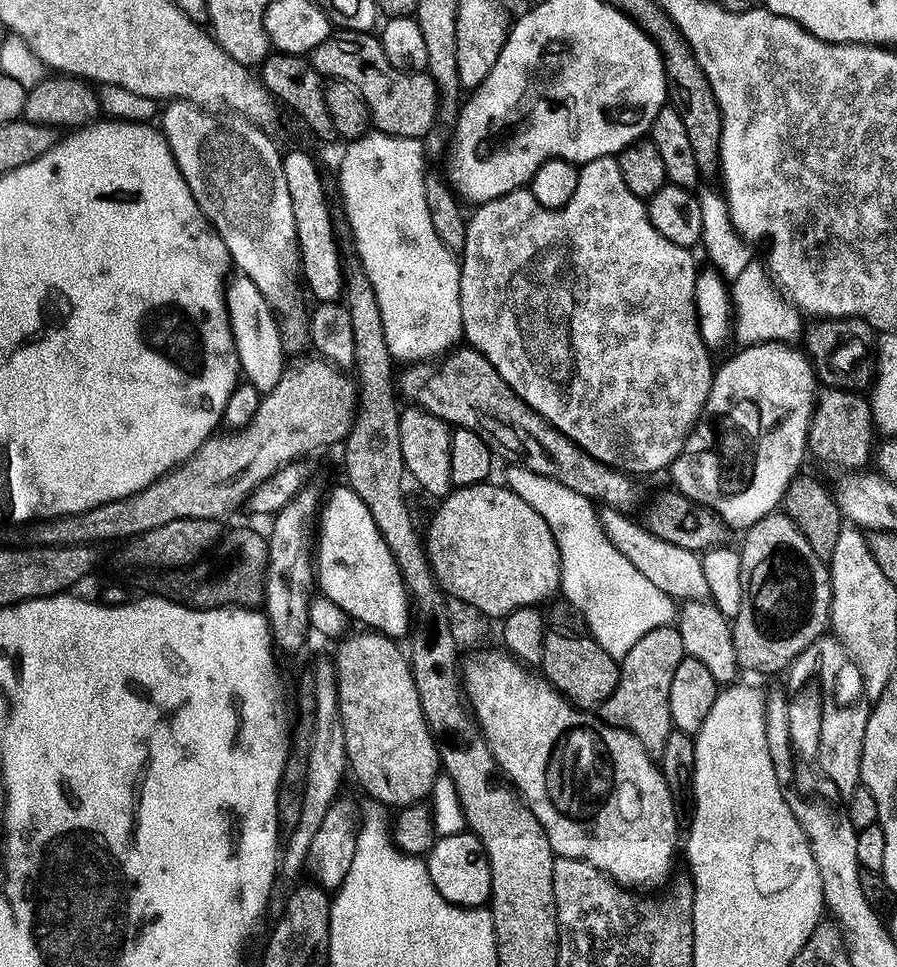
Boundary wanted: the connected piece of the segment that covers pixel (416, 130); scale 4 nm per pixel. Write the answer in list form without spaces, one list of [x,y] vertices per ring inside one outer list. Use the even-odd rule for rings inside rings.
[[[337,31],[326,38],[310,54],[320,75],[333,80],[350,82],[368,107],[370,124],[375,131],[391,136],[420,140],[437,123],[439,92],[427,71],[404,72],[386,58],[379,35],[372,32]]]

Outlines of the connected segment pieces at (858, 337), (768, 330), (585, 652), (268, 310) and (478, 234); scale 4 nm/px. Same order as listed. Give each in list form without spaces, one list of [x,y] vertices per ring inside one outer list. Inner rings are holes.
[[[853,316],[816,318],[809,324],[812,325],[809,328],[807,325],[802,336],[802,348],[815,365],[814,371],[819,383],[830,388],[867,389],[874,380],[874,356],[870,351],[874,344],[872,327],[865,320]]]
[[[752,260],[743,272],[730,284],[733,308],[733,335],[738,344],[748,347],[754,344],[795,343],[802,332],[799,313],[792,309],[771,281],[767,269]]]
[[[554,631],[545,635],[538,668],[544,679],[561,692],[569,704],[585,710],[599,709],[605,700],[611,698],[614,686],[618,686],[620,673],[617,657],[606,654],[606,650],[602,650],[602,646],[598,646],[591,635],[574,636]]]
[[[243,274],[233,275],[227,281],[224,301],[228,307],[228,321],[232,327],[243,379],[253,384],[262,394],[269,392],[286,367],[281,323],[272,314],[273,305],[260,293],[258,286],[254,286],[252,279]]]
[[[616,156],[591,160],[580,168],[578,190],[561,208],[543,208],[531,190],[517,190],[497,200],[479,205],[473,216],[467,217],[466,242],[460,265],[460,301],[462,302],[463,339],[477,348],[502,374],[502,378],[542,418],[546,418],[566,438],[590,454],[598,462],[619,468],[622,472],[660,472],[671,465],[684,439],[695,424],[710,392],[714,363],[708,358],[710,349],[700,339],[700,324],[696,320],[696,277],[698,267],[693,253],[682,246],[674,246],[648,220],[648,210],[641,197],[630,194],[622,182],[622,170]]]

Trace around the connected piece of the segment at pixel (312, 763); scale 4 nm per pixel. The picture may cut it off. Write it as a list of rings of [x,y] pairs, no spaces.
[[[329,658],[320,659],[311,673],[315,686],[315,730],[311,740],[310,758],[307,762],[306,794],[303,795],[302,811],[299,822],[288,834],[288,845],[283,845],[278,856],[278,872],[286,879],[295,881],[299,872],[306,868],[308,851],[326,818],[326,813],[333,802],[338,798],[340,784],[348,770],[348,760],[345,752],[344,732],[342,720],[339,716],[339,704],[336,684],[336,668]]]

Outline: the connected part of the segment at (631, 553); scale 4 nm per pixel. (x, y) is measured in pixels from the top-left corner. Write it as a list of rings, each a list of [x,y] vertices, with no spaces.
[[[601,507],[598,515],[600,525],[610,538],[610,542],[623,556],[630,558],[634,570],[642,574],[642,578],[650,578],[658,590],[662,590],[673,601],[703,600],[708,596],[706,574],[702,574],[701,557],[695,552],[686,550],[682,546],[674,546],[674,542],[666,542],[649,532],[643,523],[635,524],[631,515],[618,512],[613,508]]]

